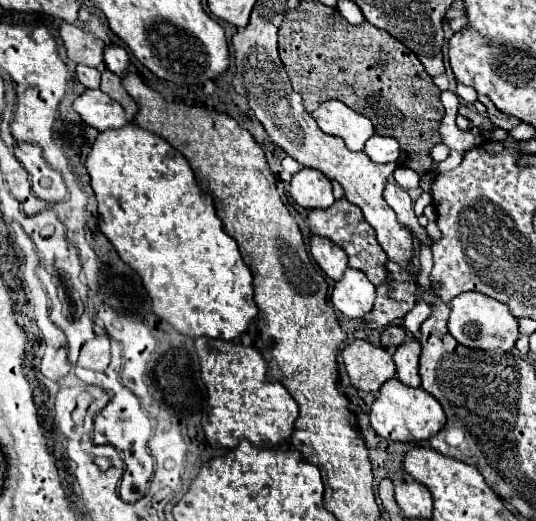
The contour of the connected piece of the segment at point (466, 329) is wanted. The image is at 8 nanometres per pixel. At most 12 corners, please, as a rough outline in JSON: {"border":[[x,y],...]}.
{"border":[[467,291],[449,331],[465,347],[511,351],[519,331],[505,303]]}

